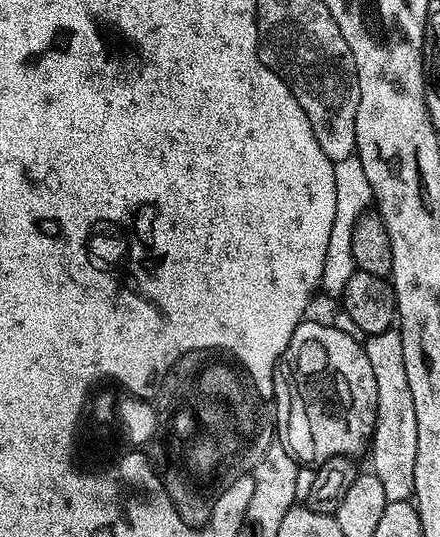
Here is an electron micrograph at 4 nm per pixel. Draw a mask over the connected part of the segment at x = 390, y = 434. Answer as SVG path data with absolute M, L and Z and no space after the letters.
M391 327L382 331L381 334L369 336L363 342L363 346L366 351L366 359L370 359L374 379L378 383L376 422L370 442L370 454L372 453L370 472L378 475L378 480L381 481L389 502L411 502L414 491L414 458L418 455L418 415L414 415L414 395L410 395L410 379L406 379L406 359L402 359L402 335L399 328Z

